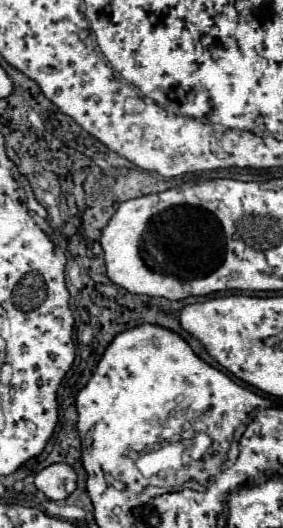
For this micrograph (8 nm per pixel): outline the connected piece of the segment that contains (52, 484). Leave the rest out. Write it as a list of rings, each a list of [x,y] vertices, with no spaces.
[[[51,464],[35,476],[35,486],[51,500],[65,500],[77,488],[77,472],[69,464]]]

